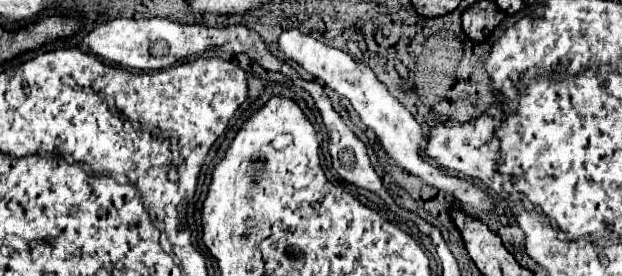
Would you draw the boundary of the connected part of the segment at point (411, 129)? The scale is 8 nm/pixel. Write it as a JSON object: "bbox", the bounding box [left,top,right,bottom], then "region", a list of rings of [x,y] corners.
{"bbox":[277,30,495,214],"region":[[[287,30],[279,36],[279,42],[277,42],[279,50],[285,54],[287,60],[293,60],[297,62],[305,72],[313,74],[315,78],[319,78],[323,84],[327,84],[331,90],[335,90],[339,96],[347,98],[353,106],[353,110],[359,114],[361,122],[365,126],[369,126],[379,142],[383,144],[385,152],[403,168],[407,170],[409,174],[415,174],[419,176],[423,182],[427,182],[429,186],[435,186],[435,188],[441,188],[445,192],[449,192],[457,202],[461,202],[463,208],[473,208],[477,214],[487,214],[487,212],[493,212],[495,206],[491,204],[489,196],[477,188],[471,180],[463,180],[463,178],[453,178],[453,176],[447,176],[445,172],[441,172],[439,168],[427,164],[421,156],[419,156],[419,146],[423,144],[423,132],[421,132],[421,126],[415,122],[415,118],[411,116],[411,112],[407,108],[403,108],[399,104],[399,100],[395,96],[389,94],[389,90],[377,80],[377,76],[373,74],[373,70],[369,70],[365,64],[359,64],[355,62],[349,54],[337,50],[337,48],[331,48],[299,30]]]}

